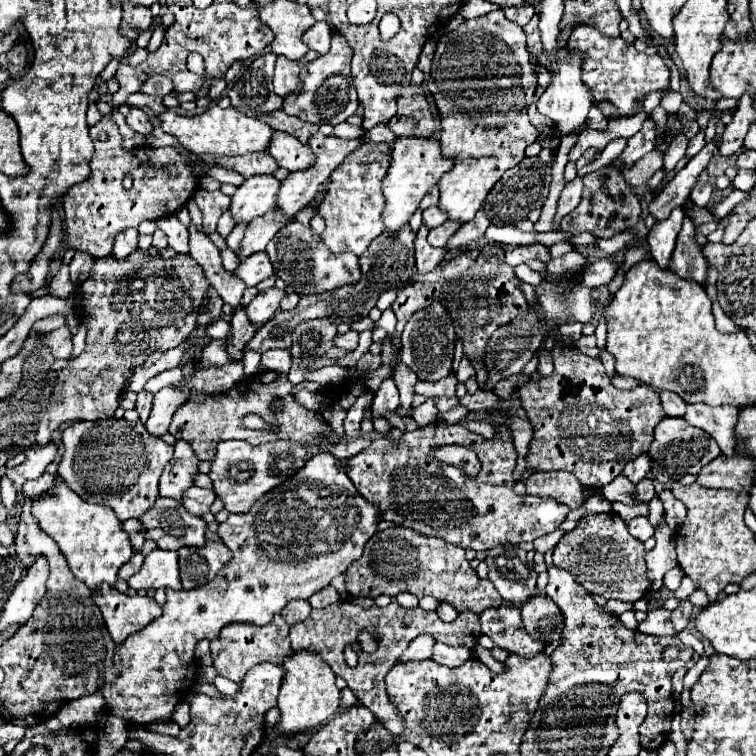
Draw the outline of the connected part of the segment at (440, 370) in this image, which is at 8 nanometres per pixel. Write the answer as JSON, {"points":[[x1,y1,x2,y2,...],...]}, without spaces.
{"points":[[434,303,428,309,414,313,414,317,404,327,400,361,408,365,422,381,440,381,450,373,454,341,456,341,456,333,452,327,452,319,448,317,448,311,444,309,444,305]]}

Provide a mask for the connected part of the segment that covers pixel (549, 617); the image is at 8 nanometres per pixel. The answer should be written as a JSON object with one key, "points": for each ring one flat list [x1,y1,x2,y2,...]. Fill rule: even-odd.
{"points":[[534,595,526,605,522,605,522,619,528,635,536,641,542,641,546,645,558,645,554,641,560,639,564,621,562,611,550,597,546,595]]}

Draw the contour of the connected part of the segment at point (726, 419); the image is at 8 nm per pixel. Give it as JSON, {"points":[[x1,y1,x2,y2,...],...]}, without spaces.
{"points":[[690,405,686,409,688,423,692,423,698,429,704,429,714,441,720,445,722,455,730,457,734,455,734,425,738,419,738,407,722,405,722,407,710,407,710,405]]}

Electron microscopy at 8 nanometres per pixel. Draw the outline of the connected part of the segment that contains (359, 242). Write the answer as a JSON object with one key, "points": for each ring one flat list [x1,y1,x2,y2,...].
{"points":[[362,143,330,175,328,193,318,213,326,219,326,229,320,235,320,239,332,253,352,251,360,257,368,249,372,239,376,239,384,231,382,229,382,209,384,209,382,177,388,173,390,153,392,153,392,145]]}

